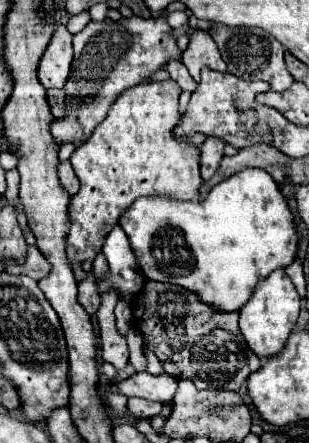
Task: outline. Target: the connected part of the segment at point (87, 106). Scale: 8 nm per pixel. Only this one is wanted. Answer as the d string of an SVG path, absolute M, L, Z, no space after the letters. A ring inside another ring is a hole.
M164 17L160 19L120 19L120 21L102 21L88 23L80 33L74 35L74 61L72 73L66 83L66 117L52 123L52 135L60 143L82 145L94 127L106 117L110 105L116 97L132 87L142 83L142 79L152 77L164 63L180 59L182 51L172 37L172 29ZM74 121L78 127L74 127Z

